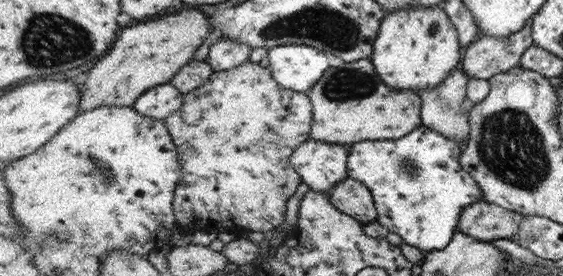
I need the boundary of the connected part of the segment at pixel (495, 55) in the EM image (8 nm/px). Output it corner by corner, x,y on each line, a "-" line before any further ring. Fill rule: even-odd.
530,22
509,37
480,36
464,52
460,68
469,78
490,80
497,74
518,67
524,50
533,43

